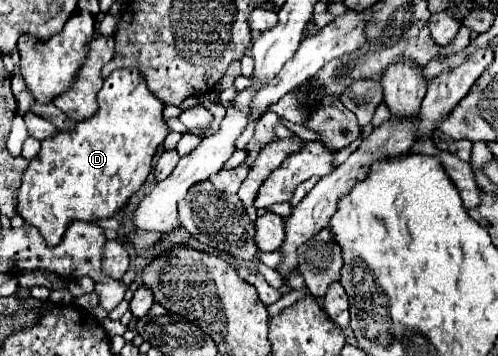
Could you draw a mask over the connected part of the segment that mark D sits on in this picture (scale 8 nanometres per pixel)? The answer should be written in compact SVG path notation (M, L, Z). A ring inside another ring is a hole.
M138 69L112 71L104 79L104 87L98 93L98 111L92 115L92 119L78 121L72 129L58 131L54 137L48 137L38 155L28 163L22 177L22 187L18 191L18 215L22 215L26 223L38 227L40 235L50 247L62 241L62 235L72 221L96 221L112 217L146 181L152 169L152 157L170 131L162 119L162 111L164 103L148 91Z

